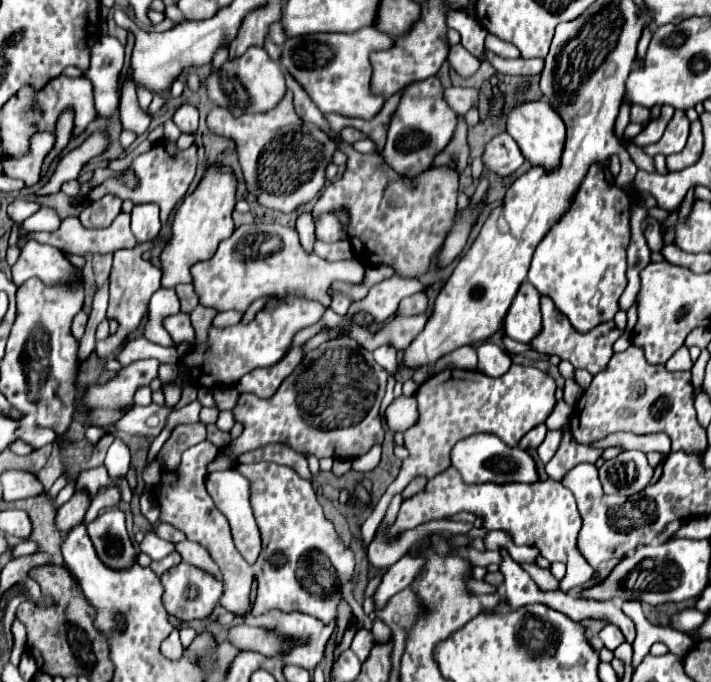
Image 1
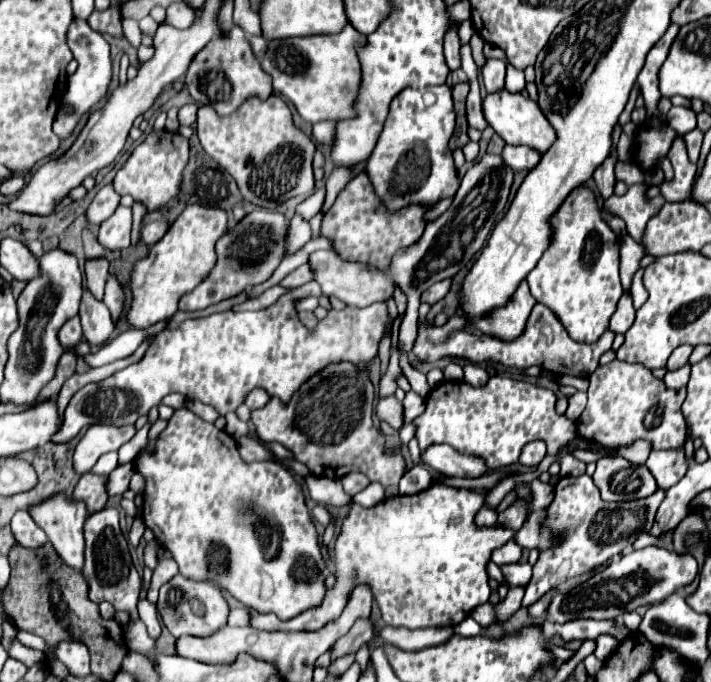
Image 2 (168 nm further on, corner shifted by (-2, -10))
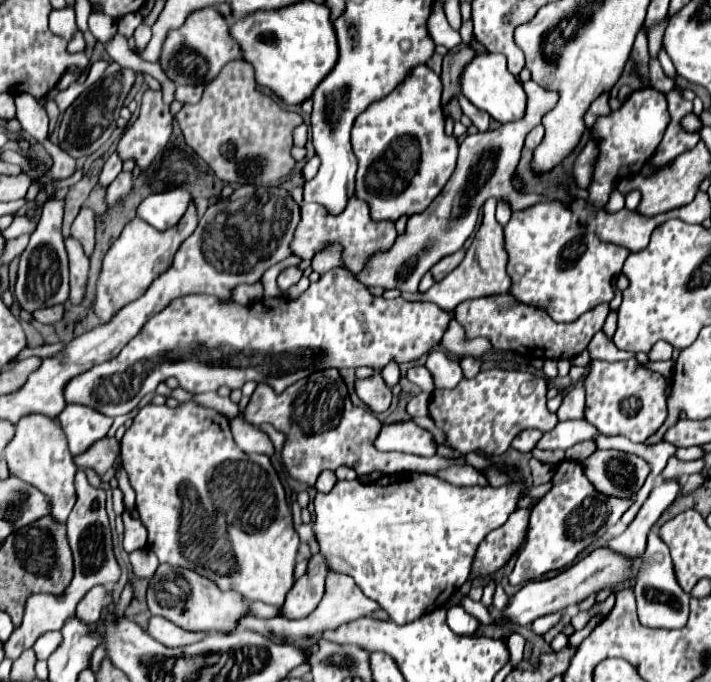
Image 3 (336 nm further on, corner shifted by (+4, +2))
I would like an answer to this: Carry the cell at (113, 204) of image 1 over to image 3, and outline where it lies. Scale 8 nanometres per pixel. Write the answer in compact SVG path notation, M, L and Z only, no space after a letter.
M113 152L113 154L109 156L109 160L105 162L103 170L101 170L99 182L101 182L103 186L109 186L109 184L117 178L117 174L119 174L119 172L121 172L121 158L119 158L119 154L117 154L117 152Z

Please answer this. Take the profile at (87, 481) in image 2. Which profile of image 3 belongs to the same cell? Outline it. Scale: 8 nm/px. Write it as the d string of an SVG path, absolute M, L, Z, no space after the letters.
M105 436L105 438L101 438L101 440L97 440L89 450L85 450L85 452L79 454L79 456L75 456L75 464L77 464L81 470L83 470L83 468L93 468L93 470L97 470L97 474L103 476L103 474L113 466L117 454L119 454L119 444L117 444L117 440Z

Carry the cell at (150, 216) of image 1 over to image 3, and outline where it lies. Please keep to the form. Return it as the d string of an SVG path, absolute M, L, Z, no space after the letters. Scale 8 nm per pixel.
M185 188L157 192L139 204L137 216L143 218L153 228L165 230L165 228L177 224L177 220L185 214L191 200L193 200L191 192L187 192Z

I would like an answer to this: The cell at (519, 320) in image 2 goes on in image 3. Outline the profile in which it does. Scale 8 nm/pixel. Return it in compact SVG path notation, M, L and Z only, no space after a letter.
M495 198L485 200L481 226L475 232L475 238L465 254L465 260L453 272L449 272L443 280L435 282L427 292L423 292L423 294L415 292L413 296L401 294L401 298L409 300L409 302L433 302L443 310L455 310L457 304L461 304L465 300L473 300L473 298L481 298L481 296L489 296L489 294L505 294L509 290L509 276L505 272L507 256L505 256L505 248L503 248L503 226L495 220L495 206L497 206Z

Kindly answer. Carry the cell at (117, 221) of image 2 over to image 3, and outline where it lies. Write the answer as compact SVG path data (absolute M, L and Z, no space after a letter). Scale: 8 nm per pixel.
M121 172L107 188L107 204L109 206L115 206L119 202L125 200L125 196L131 192L133 188L133 182L131 182L131 172Z

